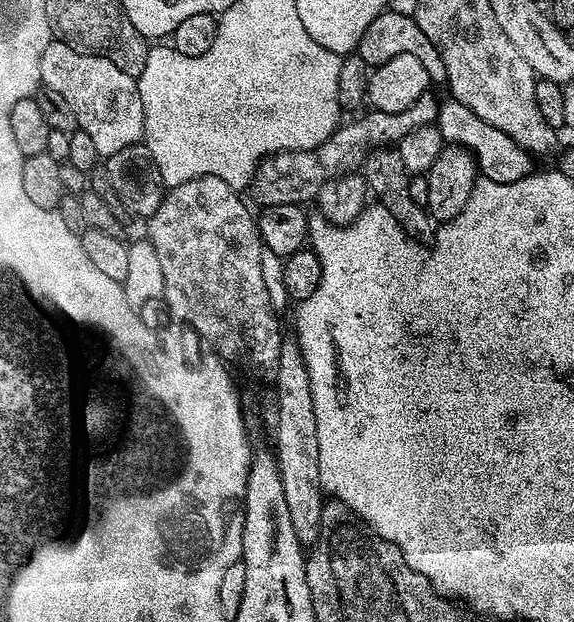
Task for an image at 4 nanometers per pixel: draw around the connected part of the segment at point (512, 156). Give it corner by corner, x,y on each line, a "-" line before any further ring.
453,100
443,101
436,125
442,134
443,143
463,146
471,154
481,177
496,180
496,184
512,184
518,178
526,178
532,173
532,155
523,146
516,144
508,132
500,132
500,128
492,128
492,124
480,120
472,108
464,108
464,104

